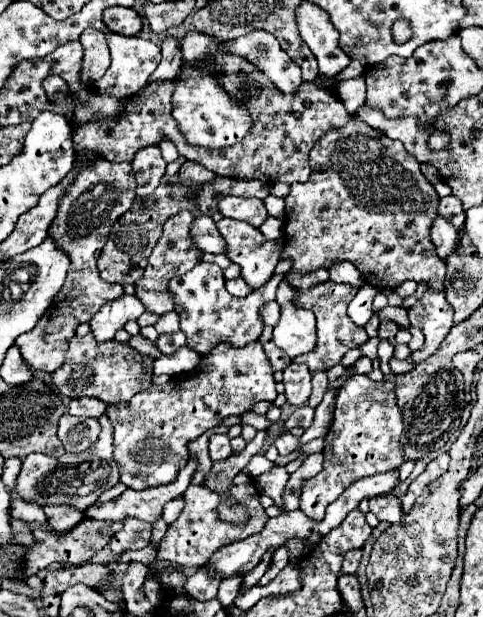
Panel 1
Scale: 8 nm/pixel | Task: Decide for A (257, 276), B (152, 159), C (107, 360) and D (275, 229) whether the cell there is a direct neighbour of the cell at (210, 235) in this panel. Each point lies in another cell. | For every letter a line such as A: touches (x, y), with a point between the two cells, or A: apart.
A: touches (222, 238)
B: apart
C: apart
D: apart

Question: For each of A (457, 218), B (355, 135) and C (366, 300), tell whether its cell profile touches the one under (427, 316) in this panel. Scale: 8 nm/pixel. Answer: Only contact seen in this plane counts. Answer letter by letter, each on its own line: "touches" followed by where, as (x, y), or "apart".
A: apart
B: touches (436, 289)
C: apart

